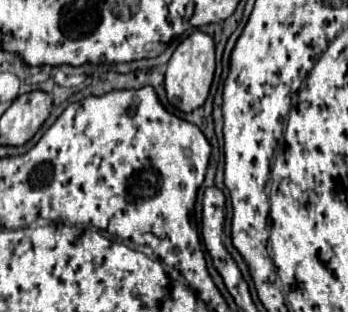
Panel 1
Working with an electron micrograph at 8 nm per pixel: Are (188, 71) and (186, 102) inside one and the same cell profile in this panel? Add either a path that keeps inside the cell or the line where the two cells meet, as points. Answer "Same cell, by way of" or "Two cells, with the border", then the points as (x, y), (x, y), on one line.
Same cell, by way of (186, 86)

